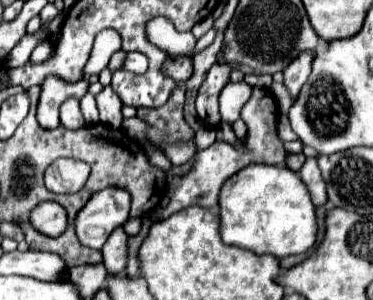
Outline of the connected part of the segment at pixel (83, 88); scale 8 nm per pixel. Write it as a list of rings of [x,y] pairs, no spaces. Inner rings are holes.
[[[45,79],[45,85],[41,85],[41,99],[39,99],[39,107],[37,107],[37,121],[43,129],[55,129],[59,127],[59,107],[65,99],[75,97],[81,99],[87,94],[89,89],[89,81],[79,81],[75,85],[67,85],[61,83],[59,79]]]

